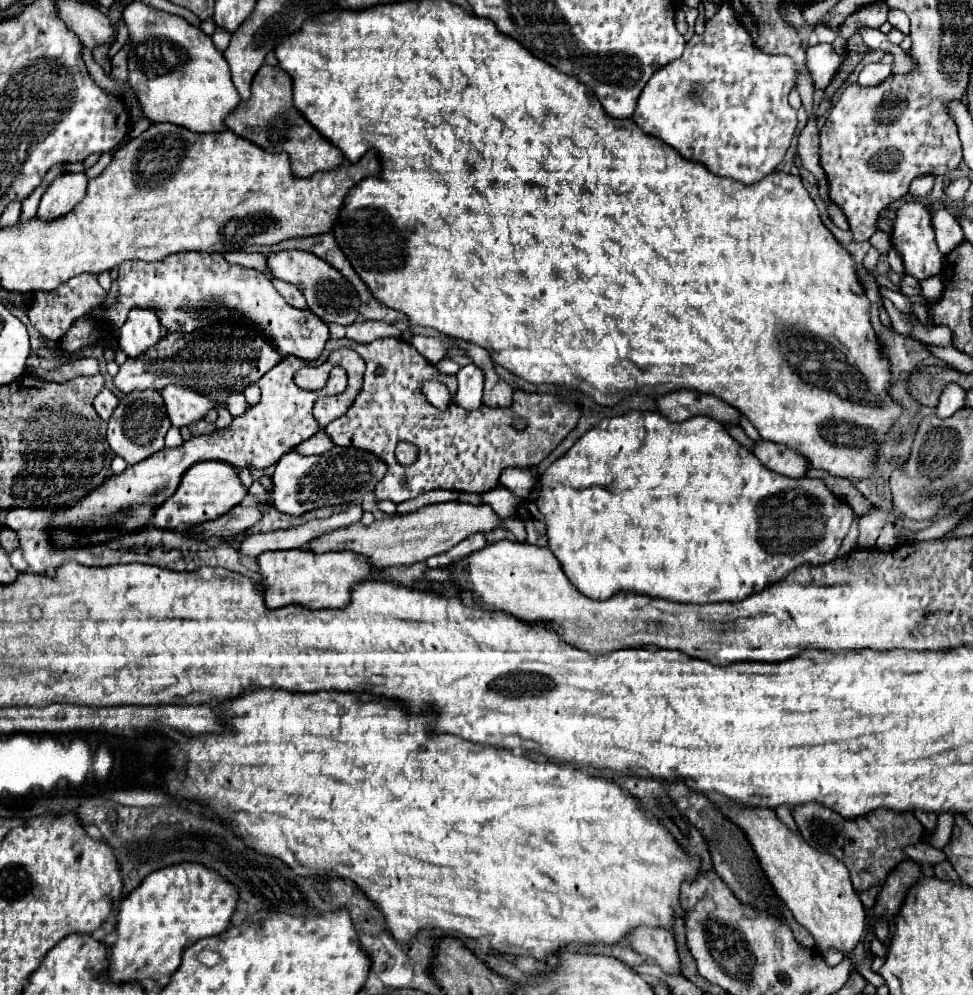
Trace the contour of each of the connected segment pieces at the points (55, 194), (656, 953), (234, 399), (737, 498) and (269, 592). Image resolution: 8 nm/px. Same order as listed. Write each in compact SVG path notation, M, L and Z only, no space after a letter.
M63 173L57 177L47 187L37 215L45 219L57 219L69 213L85 197L87 181L89 179L85 173Z
M635 929L635 937L629 937L629 945L639 955L651 955L651 959L667 973L681 975L681 959L677 953L677 943L667 929Z
M235 393L235 395L231 395L231 397L227 399L227 407L229 407L229 411L231 411L233 417L245 413L245 409L247 409L247 401L245 401L243 393Z
M631 411L625 417L611 417L597 423L537 479L537 485L533 487L525 507L533 519L541 521L543 517L543 523L547 525L547 549L559 559L569 581L575 583L583 595L605 601L615 593L639 593L667 601L699 605L743 601L749 595L761 593L767 585L781 581L801 565L823 565L833 561L855 517L853 509L843 499L833 495L821 479L791 479L771 473L751 451L739 445L719 421L711 421L711 417L691 417L683 423L671 423L657 411Z
M301 549L265 551L259 557L259 571L263 575L263 593L269 607L307 605L309 609L343 609L351 603L351 589L359 581L373 577L375 569L367 557L349 551L311 553Z

